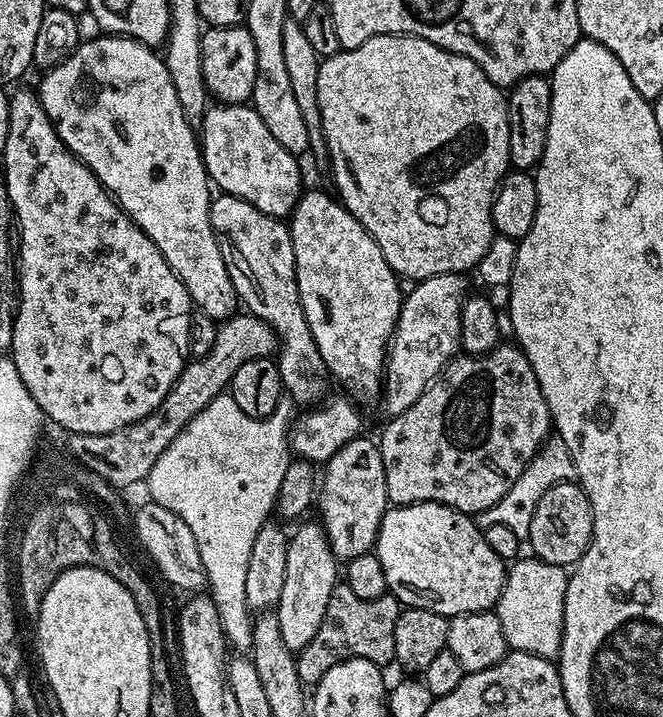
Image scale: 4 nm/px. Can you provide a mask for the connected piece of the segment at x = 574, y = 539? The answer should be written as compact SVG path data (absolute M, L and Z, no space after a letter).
M565 482L550 486L538 506L534 506L534 518L530 522L530 534L527 543L532 544L531 555L538 560L561 566L575 565L588 549L592 540L592 511L588 495L576 482Z

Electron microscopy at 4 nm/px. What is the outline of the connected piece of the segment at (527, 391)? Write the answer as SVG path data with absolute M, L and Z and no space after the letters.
M501 343L499 346L491 348L489 352L485 352L481 357L460 354L449 360L445 364L443 372L428 385L428 389L420 395L418 402L414 402L414 406L410 406L410 410L402 410L402 414L393 416L387 421L389 424L385 426L384 433L378 436L378 443L382 454L382 466L386 470L388 499L393 505L434 502L435 504L445 504L459 512L475 514L497 504L506 494L506 490L510 490L510 486L514 486L514 482L518 482L522 470L526 470L526 466L535 458L540 450L540 445L548 439L553 427L552 415L546 406L546 398L542 398L542 386L538 386L538 378L534 378L534 366L530 366L530 362L521 348L509 344Z

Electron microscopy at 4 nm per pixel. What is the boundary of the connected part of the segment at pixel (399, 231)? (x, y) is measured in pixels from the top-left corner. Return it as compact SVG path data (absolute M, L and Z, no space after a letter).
M375 36L362 42L362 46L346 48L321 59L318 70L318 110L322 114L322 130L326 134L327 163L332 164L332 180L336 183L335 195L344 209L358 218L370 238L378 242L382 258L386 258L397 277L419 282L438 274L464 274L467 268L475 269L494 237L492 199L496 196L497 186L510 171L508 102L501 88L490 82L490 78L486 78L483 70L470 58L440 48L420 36Z

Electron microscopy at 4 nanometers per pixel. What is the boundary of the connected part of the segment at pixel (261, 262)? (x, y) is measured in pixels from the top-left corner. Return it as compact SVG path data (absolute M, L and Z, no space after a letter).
M227 194L213 199L210 222L239 303L243 307L245 304L251 315L269 324L276 332L278 355L275 361L280 367L285 393L297 405L315 405L325 395L323 392L328 388L330 373L326 362L322 362L322 354L318 354L314 334L310 334L310 326L302 310L289 225L283 219L262 214L262 210L250 206L250 202Z

